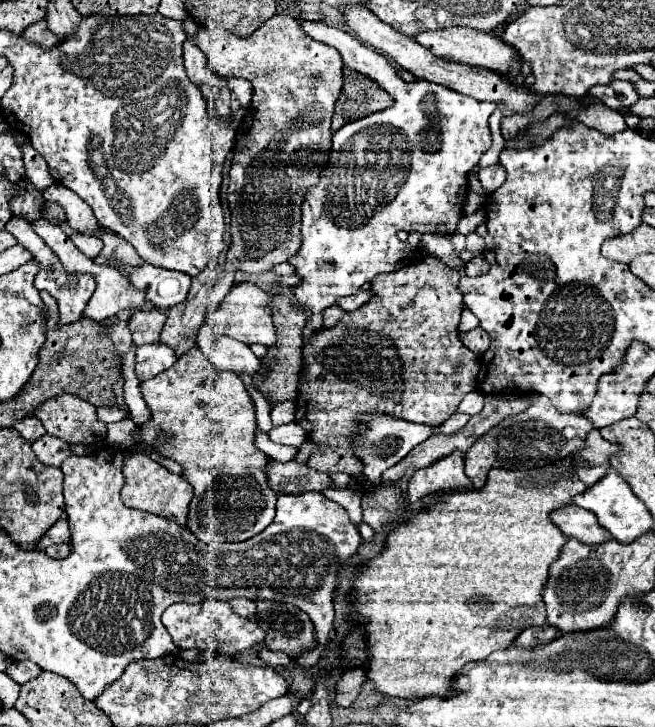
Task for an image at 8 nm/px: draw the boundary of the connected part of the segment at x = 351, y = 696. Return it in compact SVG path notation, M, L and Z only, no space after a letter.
M351 669L351 671L345 671L343 673L343 677L337 681L337 685L335 685L335 703L339 705L339 707L349 707L355 699L357 699L357 695L359 695L359 691L361 691L361 685L363 685L363 681L365 681L367 677L365 677L365 671L363 669Z

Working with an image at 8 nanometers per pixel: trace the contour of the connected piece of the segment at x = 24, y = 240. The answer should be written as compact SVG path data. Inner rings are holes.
M13 217L5 229L9 233L13 233L17 237L17 243L23 245L25 249L29 249L33 253L33 259L41 265L41 271L37 273L35 277L35 287L39 291L46 290L51 293L51 297L55 297L57 305L59 305L59 317L61 317L61 325L65 323L73 323L73 321L79 321L81 315L83 315L83 309L89 301L89 297L93 295L95 291L95 279L85 275L85 273L67 273L59 261L59 257L43 243L43 239L31 229L31 223L25 221L25 219L19 219L19 217Z

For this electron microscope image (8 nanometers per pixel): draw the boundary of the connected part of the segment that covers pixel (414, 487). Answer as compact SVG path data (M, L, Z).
M449 453L447 457L435 461L433 465L415 471L415 475L409 481L407 495L411 501L417 501L425 495L443 489L461 489L469 485L471 481L463 471L463 453Z

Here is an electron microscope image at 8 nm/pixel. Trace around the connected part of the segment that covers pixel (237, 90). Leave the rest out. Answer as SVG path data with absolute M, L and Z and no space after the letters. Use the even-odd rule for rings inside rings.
M232 78L227 80L227 87L235 93L243 108L249 107L253 96L252 84L247 79L237 79L237 82L232 82Z

